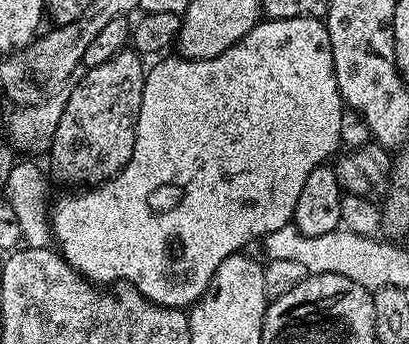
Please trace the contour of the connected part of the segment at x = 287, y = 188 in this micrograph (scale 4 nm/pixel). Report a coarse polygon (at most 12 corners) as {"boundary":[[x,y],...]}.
{"boundary":[[328,25],[147,69],[64,261],[191,309],[341,147]]}

